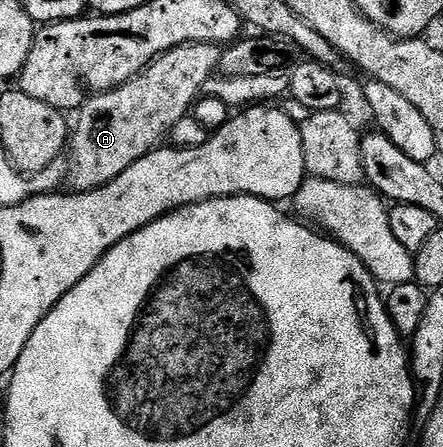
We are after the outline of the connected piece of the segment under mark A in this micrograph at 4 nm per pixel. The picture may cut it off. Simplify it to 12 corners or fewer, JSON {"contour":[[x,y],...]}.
{"contour":[[182,45],[80,105],[70,188],[160,148],[219,69]]}

